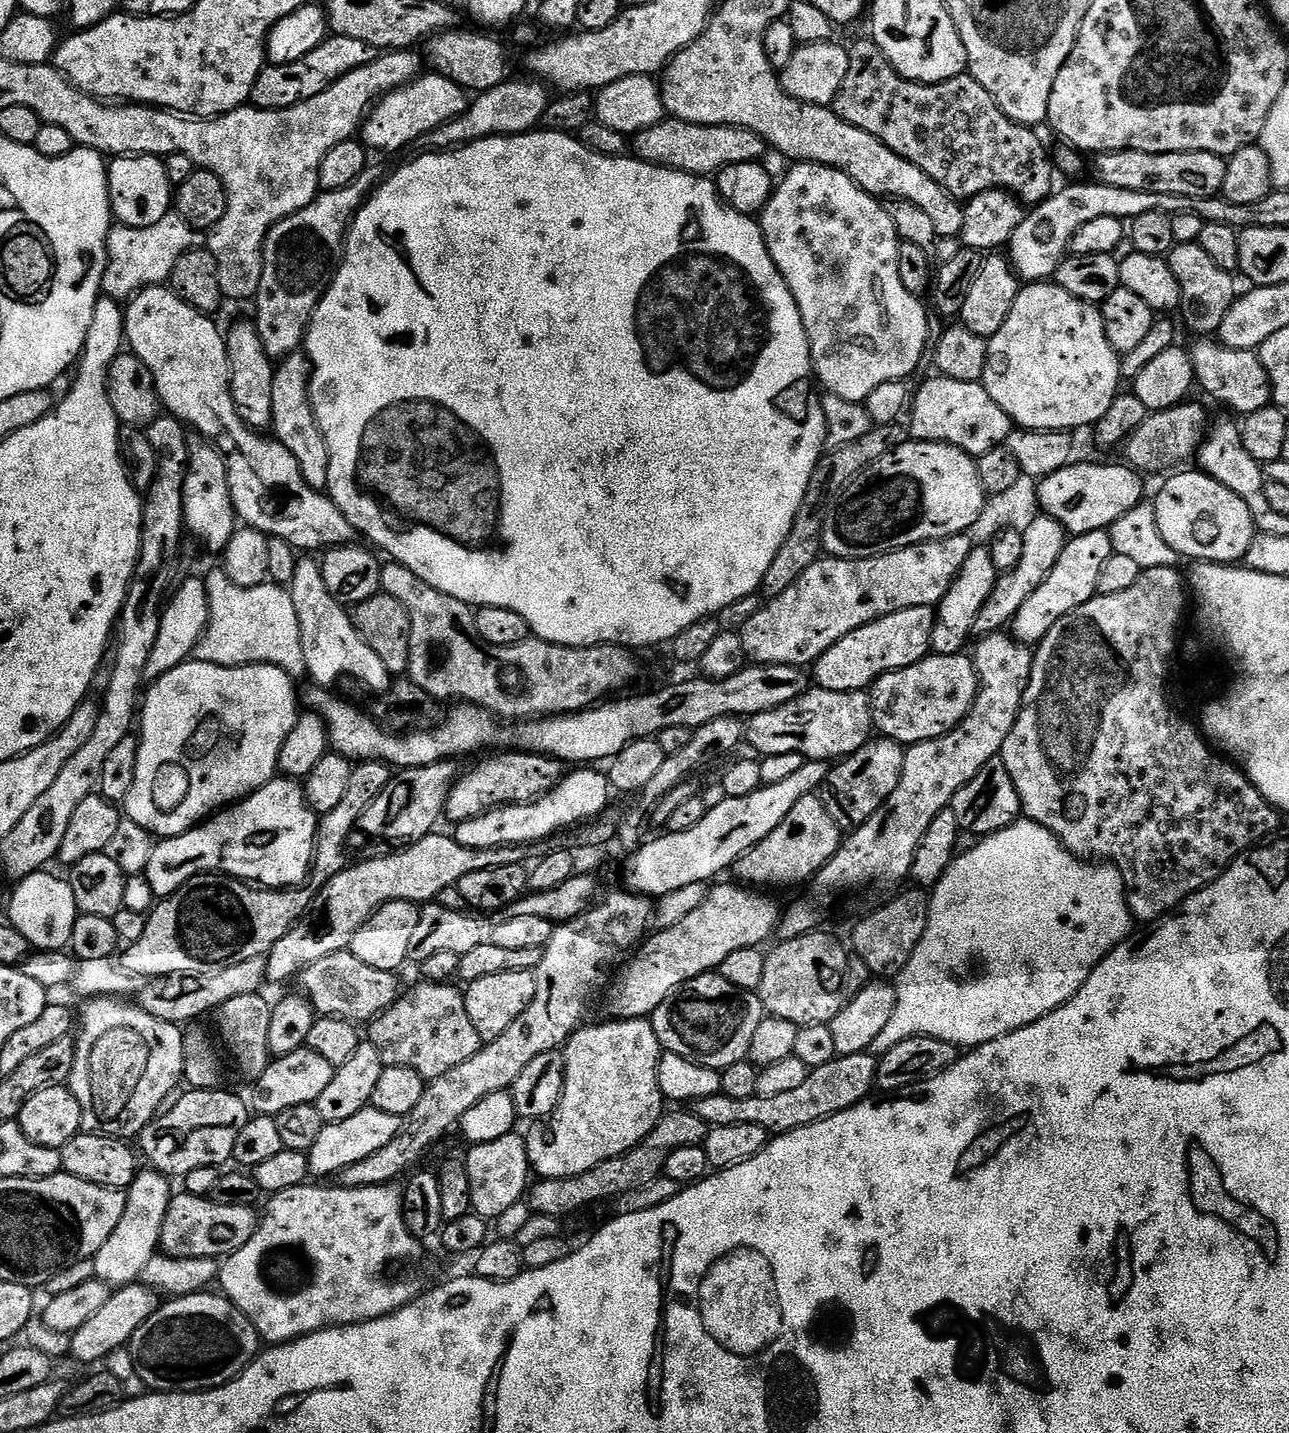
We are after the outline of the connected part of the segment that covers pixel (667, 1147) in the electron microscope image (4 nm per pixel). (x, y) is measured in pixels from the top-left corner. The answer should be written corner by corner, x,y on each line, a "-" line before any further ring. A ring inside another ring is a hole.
665,1111
660,1120
646,1134
646,1138
638,1146
626,1150
626,1154
606,1158
606,1162
598,1162
594,1170
586,1170
586,1174
578,1174
570,1178
540,1178
529,1187
526,1193
526,1204
538,1216
551,1220
563,1221
564,1216
572,1216
583,1210
587,1204
600,1204
603,1200
615,1201
621,1196
630,1194
630,1190
638,1190
654,1182
663,1173
666,1158
674,1154
674,1150
682,1150
682,1146
701,1146
708,1136
709,1125
698,1118
695,1111

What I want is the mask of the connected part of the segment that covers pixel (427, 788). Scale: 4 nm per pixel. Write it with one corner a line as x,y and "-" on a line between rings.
440,760
430,766
403,769
398,779
386,785
382,794
366,806
366,814
362,814
358,825
359,831
376,840
404,840
400,842
415,842
433,835
435,828
432,827
442,820
452,785
458,779
454,765
452,760

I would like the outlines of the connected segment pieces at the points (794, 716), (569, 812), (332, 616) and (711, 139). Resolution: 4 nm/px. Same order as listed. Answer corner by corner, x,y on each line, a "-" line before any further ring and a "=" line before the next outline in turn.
813,687
803,692
794,702
786,706
765,712
762,716
749,716
746,720
746,744
761,757
774,754
802,754
805,761
836,762
845,756
854,754
873,735
872,707
868,701
868,692
835,692
825,688
=
580,766
569,771
542,798
529,804
506,804
502,808
495,808
485,816
467,820
455,825
456,841
462,846
470,846
474,850
487,848
506,848
509,846
529,846
560,832
563,828
572,828
575,824
595,821
604,812
608,804
610,785
607,775
603,771
595,772
592,766
=
297,559
290,591
294,598
294,611
298,614
302,654
308,667
307,675
312,676
311,683
331,689
339,685
344,677
352,676
357,685
364,687
365,684
372,692
387,693
390,688
390,674
386,666
382,666
382,658
378,658
378,654
374,654
374,650
366,646
366,642
352,624
349,609
339,604
330,594
330,590
326,590
326,582
315,559
=
675,118
662,119
654,126
635,133
630,148
635,159
656,164
659,168
673,168
675,172
705,178
715,177
726,166
734,166
738,162
763,161
766,153
764,139
745,128
688,124

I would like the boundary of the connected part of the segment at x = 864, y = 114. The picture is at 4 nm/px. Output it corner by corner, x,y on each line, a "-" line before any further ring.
870,38
860,40
850,48
850,70
846,70
846,79
842,82
842,90
838,90
836,100
830,105
850,126
858,126
858,130
866,130
866,134
874,134
894,154
906,158
906,162
914,162
918,170
930,174
938,186
942,186
950,195
961,202
971,201
983,192
991,193
992,188
1009,188
1011,195
1019,199
1025,206
1035,206
1048,199
1054,191
1054,160
1050,148
1040,141
1039,131
1027,124
1014,122
996,105
996,100
986,90
986,86
978,86
973,76
955,76
935,85
934,90
922,90
914,80
899,76
894,66
882,54
882,50

